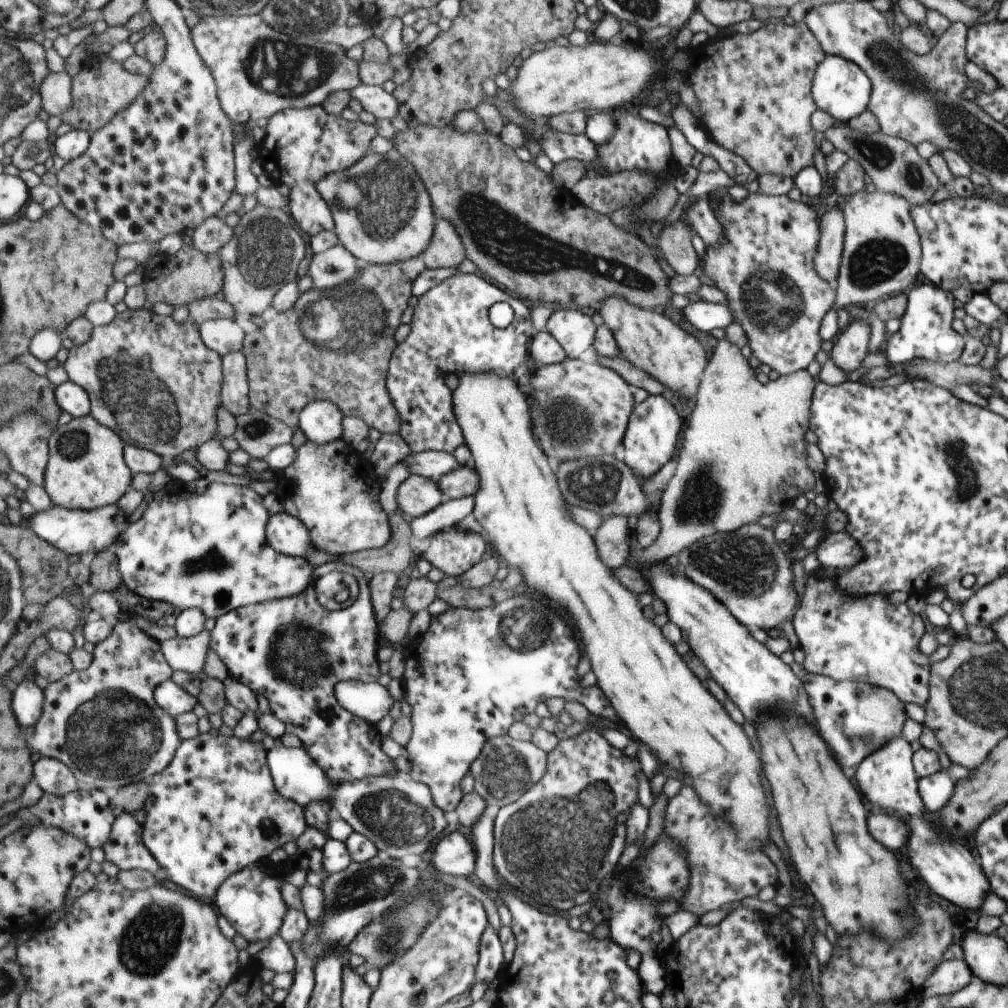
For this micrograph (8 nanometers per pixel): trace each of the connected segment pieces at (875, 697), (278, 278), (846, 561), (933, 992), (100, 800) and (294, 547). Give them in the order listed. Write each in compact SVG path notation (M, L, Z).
M806 673L801 680L814 712L813 718L819 718L819 724L817 724L819 734L823 736L823 740L827 740L826 745L831 746L835 756L839 756L839 762L843 764L843 768L853 766L853 770L856 770L863 759L878 751L892 737L901 737L901 728L907 717L903 711L903 702L899 701L890 691L873 688L863 682L835 681L830 677L812 673Z
M257 203L255 208L240 216L240 221L234 228L234 236L232 240L222 247L222 250L218 253L219 258L222 261L222 268L226 274L225 284L223 292L225 294L225 299L236 309L236 318L240 320L250 320L253 316L263 314L267 308L272 307L274 297L278 295L281 287L287 286L292 281L299 281L299 264L303 264L303 260L307 260L307 252L311 252L312 248L307 248L307 232L303 231L299 222L295 220L295 216L292 216L287 209L271 209L270 207L265 207L260 203Z
M844 532L825 533L809 553L817 558L820 568L827 569L828 572L853 567L862 556L858 545Z
M950 958L935 968L934 975L922 985L920 997L952 994L967 986L971 978L971 972L963 960Z
M80 785L75 791L61 797L44 793L36 804L17 810L15 814L11 814L5 820L20 819L23 826L28 828L57 828L77 836L81 841L85 841L91 849L103 849L110 840L112 828L117 818L112 804L111 794L102 789L86 789Z
M286 511L272 516L266 532L270 546L279 553L304 558L315 549L307 526Z

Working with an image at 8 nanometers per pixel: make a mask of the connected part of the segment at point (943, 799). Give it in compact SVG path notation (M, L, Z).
M937 771L929 777L919 780L919 793L922 794L923 805L929 812L943 809L953 795L955 782L951 781L945 771Z

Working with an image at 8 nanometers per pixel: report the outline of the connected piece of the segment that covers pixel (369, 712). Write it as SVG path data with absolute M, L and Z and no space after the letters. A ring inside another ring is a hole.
M342 681L338 683L337 696L339 703L347 712L369 721L370 724L379 722L391 703L385 691L376 684Z

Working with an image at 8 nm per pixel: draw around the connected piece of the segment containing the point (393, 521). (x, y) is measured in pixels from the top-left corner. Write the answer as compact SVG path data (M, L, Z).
M396 510L389 515L390 538L379 549L368 549L352 554L343 555L339 560L353 566L361 573L370 572L372 575L391 572L401 574L417 556L409 546L410 529L408 520Z

